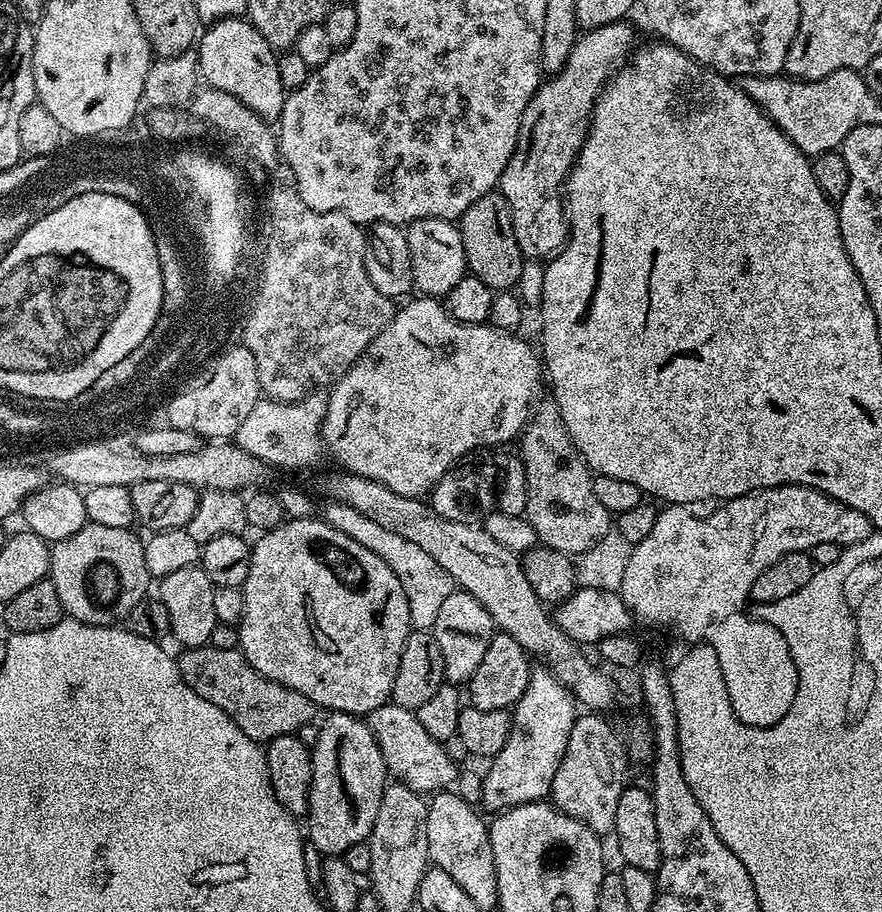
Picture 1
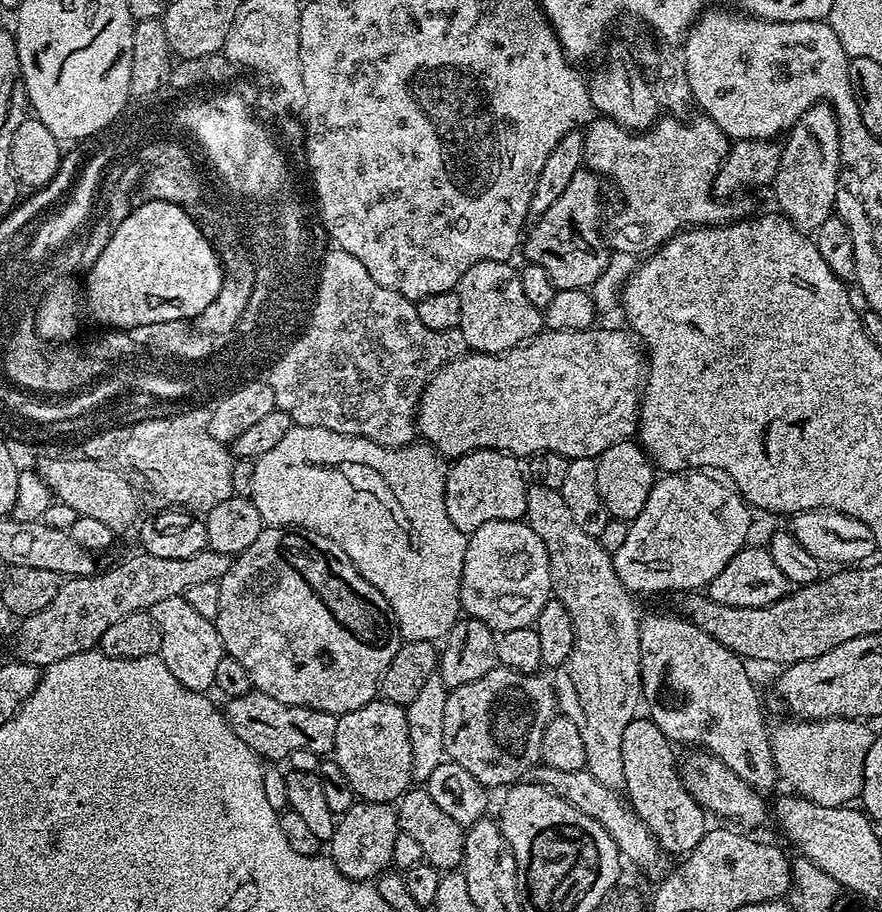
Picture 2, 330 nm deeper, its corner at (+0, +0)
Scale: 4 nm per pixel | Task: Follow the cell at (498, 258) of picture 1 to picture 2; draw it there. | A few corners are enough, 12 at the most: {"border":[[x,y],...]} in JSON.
{"border":[[574,174],[522,256],[557,288],[590,289],[610,249],[601,177]]}

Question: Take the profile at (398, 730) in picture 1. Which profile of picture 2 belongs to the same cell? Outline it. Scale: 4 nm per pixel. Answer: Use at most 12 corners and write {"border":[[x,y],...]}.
{"border":[[537,766],[535,783],[594,818],[627,863],[663,877],[669,853],[587,768]]}

